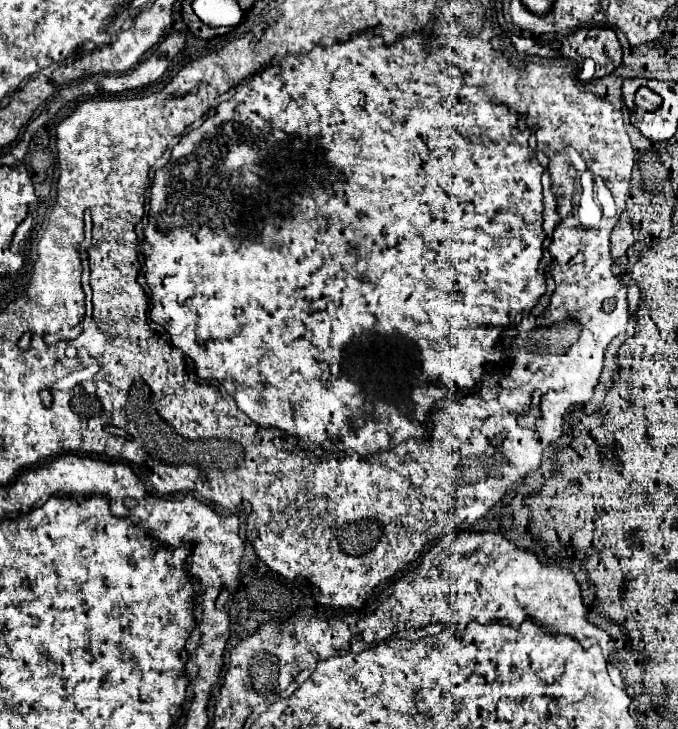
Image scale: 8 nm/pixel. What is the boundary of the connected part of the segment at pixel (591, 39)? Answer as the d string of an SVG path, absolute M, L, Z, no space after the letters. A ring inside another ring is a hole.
M584 28L578 32L578 54L596 62L594 78L602 78L622 64L622 46L610 28Z

